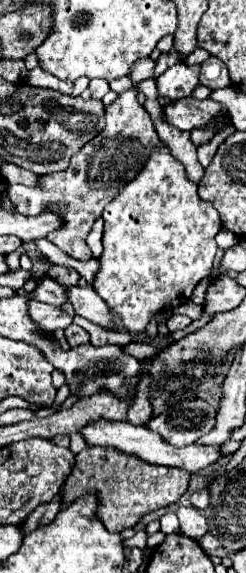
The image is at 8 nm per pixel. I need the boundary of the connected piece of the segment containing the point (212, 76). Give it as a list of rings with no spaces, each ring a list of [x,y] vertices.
[[[210,56],[206,62],[200,64],[200,84],[216,90],[216,88],[226,88],[230,86],[230,76],[228,68],[222,60],[216,56]]]

